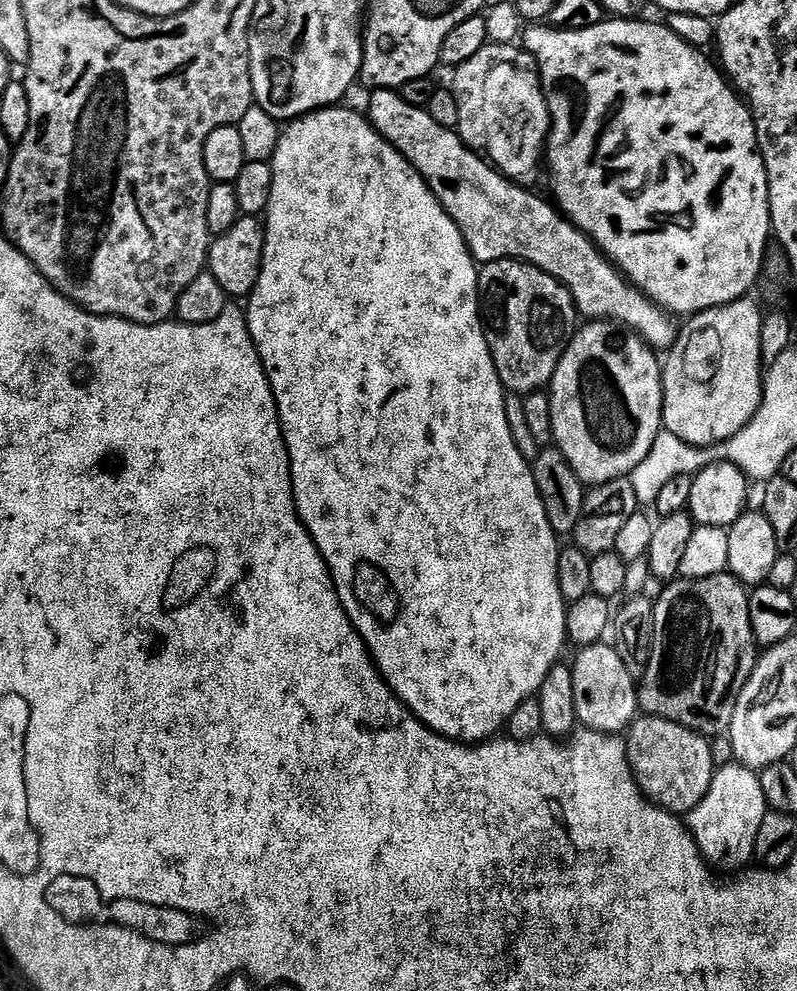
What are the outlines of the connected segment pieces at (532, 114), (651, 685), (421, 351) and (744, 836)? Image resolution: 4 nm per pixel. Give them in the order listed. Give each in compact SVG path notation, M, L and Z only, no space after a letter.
M492 64L489 68L478 69L469 80L462 81L454 90L454 97L460 112L458 135L464 144L513 184L529 186L534 183L536 171L542 168L550 127L548 101L541 92L537 77L531 71L528 73L512 64Z
M713 578L707 580L694 580L691 582L672 582L664 588L665 592L660 597L655 597L652 609L652 647L648 658L648 666L644 669L644 679L638 684L638 708L645 717L657 720L669 720L675 724L681 724L692 732L698 733L705 738L713 738L719 734L727 733L730 722L734 718L734 706L750 678L753 668L758 659L757 653L752 653L754 641L752 636L750 610L748 609L749 593L745 585L735 579Z
M338 106L321 109L315 114L309 114L289 123L279 133L279 140L270 159L270 187L268 189L267 209L262 216L262 247L259 249L259 272L256 284L246 300L246 303L248 303L248 312L246 311L248 336L252 339L252 346L256 350L256 359L259 360L260 367L264 370L264 377L268 380L268 389L272 391L272 398L276 406L276 414L280 422L280 435L284 442L284 450L288 454L292 507L297 520L300 521L304 531L308 533L313 544L320 551L320 557L328 566L328 574L332 578L332 587L336 589L336 597L339 598L340 605L344 607L344 612L348 615L348 621L356 629L357 636L364 641L366 651L377 673L382 677L392 695L404 705L405 709L411 712L428 731L434 732L446 740L455 740L472 746L477 742L484 742L495 737L499 733L496 731L531 696L533 699L539 693L542 682L546 682L550 670L557 667L559 660L556 659L559 658L560 651L566 648L568 639L566 618L568 613L557 580L558 547L556 548L556 540L558 540L558 536L557 533L552 531L548 515L544 513L544 504L540 500L539 490L536 489L529 461L526 462L520 457L520 452L516 449L516 440L512 437L512 428L508 425L508 408L504 405L506 391L500 384L499 378L496 377L495 366L492 364L492 354L488 351L485 330L482 327L481 306L480 301L477 299L478 268L472 256L469 255L469 250L464 244L463 235L451 217L444 212L444 208L436 200L435 196L423 183L418 182L415 175L412 175L412 177L407 176L404 172L395 172L394 169L387 168L379 160L380 154L374 149L370 140L371 136L374 136L371 125L364 118L363 121L356 113L342 109Z
M730 764L730 766L722 769L719 767L713 773L710 790L703 796L702 802L692 812L687 813L686 828L691 841L696 847L699 857L714 870L716 868L722 872L734 874L737 873L734 871L753 861L758 830L766 818L768 807L763 794L761 779L752 776L755 775L749 774L747 769L737 764Z

